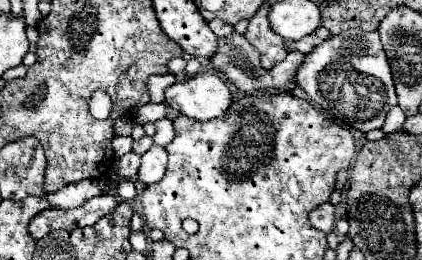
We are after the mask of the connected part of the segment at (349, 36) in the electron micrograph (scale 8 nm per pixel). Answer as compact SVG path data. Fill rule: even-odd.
M348 29L322 41L306 55L304 67L296 73L296 83L308 93L320 111L344 121L362 133L380 129L390 107L396 105L394 81L386 53L376 31Z

